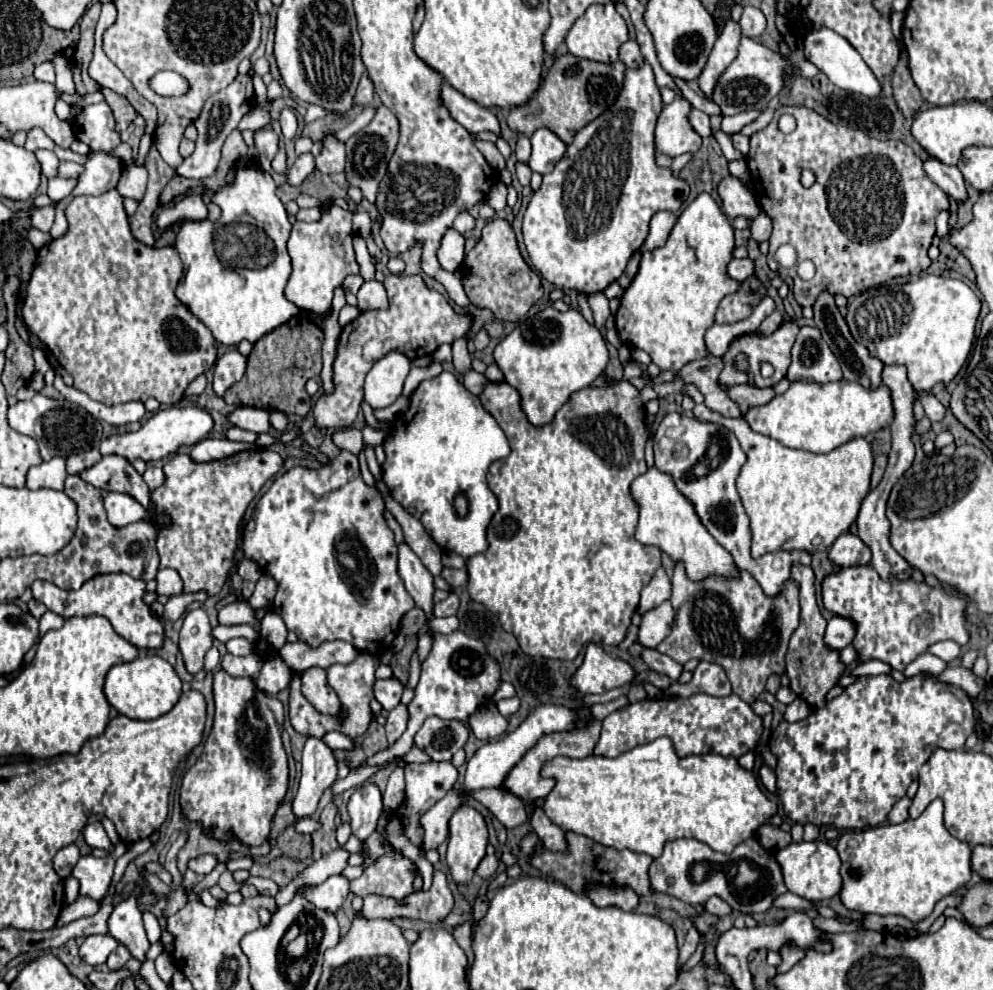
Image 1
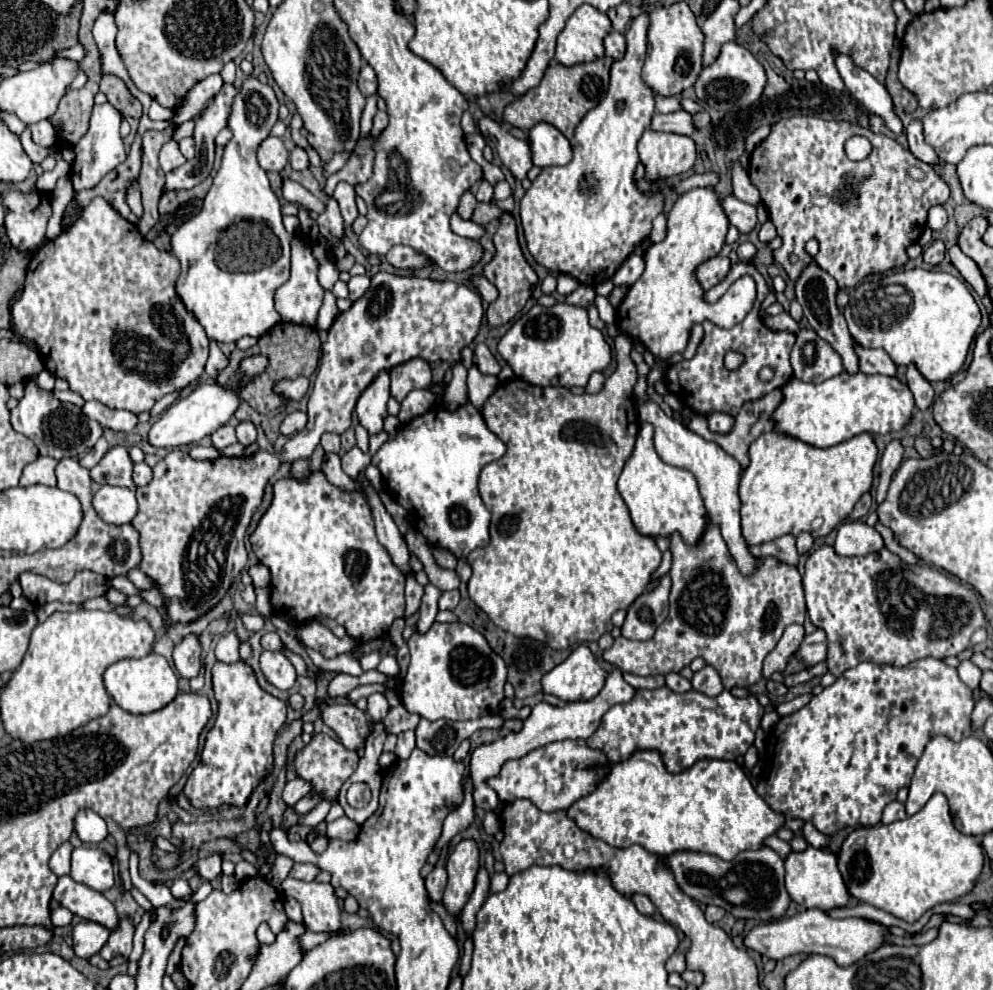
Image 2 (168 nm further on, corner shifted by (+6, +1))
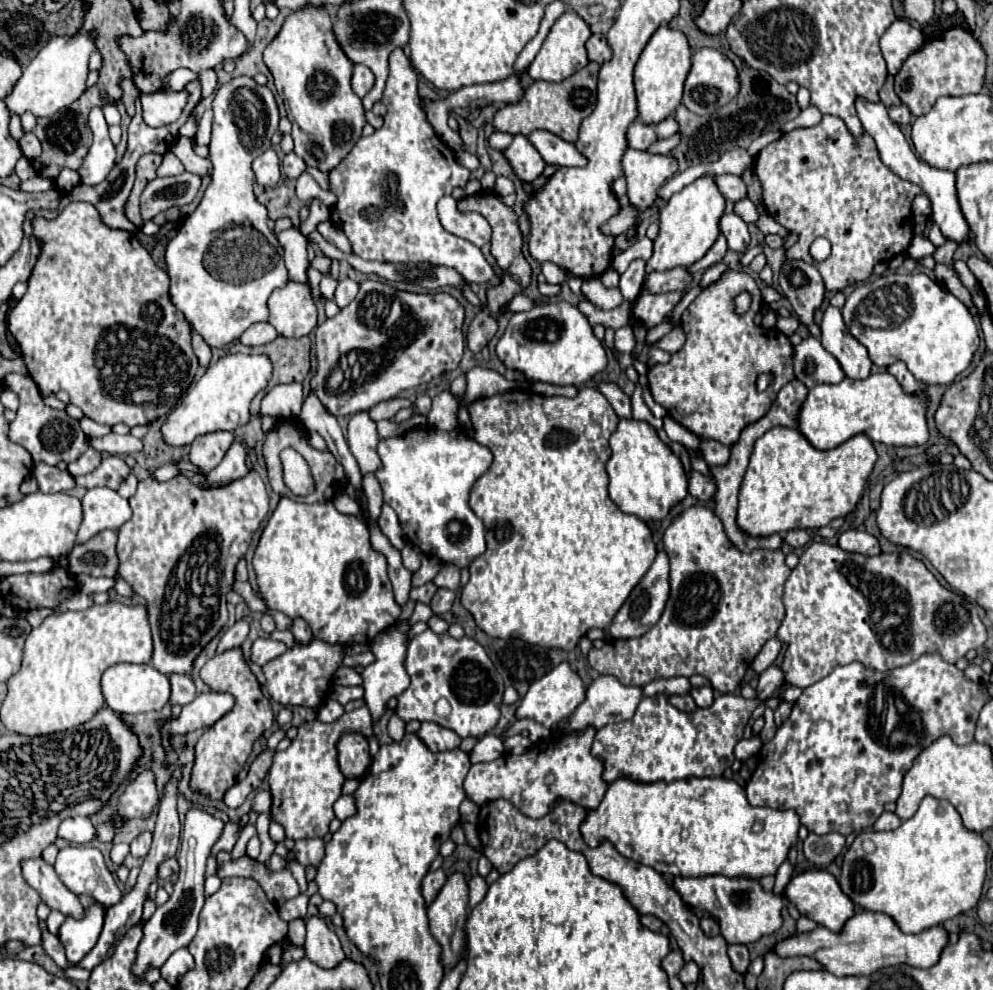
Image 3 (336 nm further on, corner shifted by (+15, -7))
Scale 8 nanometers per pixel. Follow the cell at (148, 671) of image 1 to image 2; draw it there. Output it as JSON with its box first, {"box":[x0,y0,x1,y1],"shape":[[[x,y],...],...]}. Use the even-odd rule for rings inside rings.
{"box":[104,652,178,714],"shape":[[[150,652],[144,658],[128,658],[108,666],[108,670],[104,672],[104,686],[120,708],[126,708],[128,712],[134,712],[134,714],[156,712],[158,708],[164,708],[166,704],[170,704],[178,694],[178,678],[174,670],[170,668],[164,656],[154,652]]]}

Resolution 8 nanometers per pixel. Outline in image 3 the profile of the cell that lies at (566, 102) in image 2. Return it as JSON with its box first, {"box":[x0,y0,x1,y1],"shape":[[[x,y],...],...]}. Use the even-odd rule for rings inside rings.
{"box":[493,62,599,142],"shape":[[[589,62],[585,68],[575,72],[571,78],[563,82],[545,82],[545,80],[535,80],[527,90],[521,102],[517,104],[507,104],[497,110],[493,118],[493,126],[499,132],[509,132],[509,134],[523,134],[529,136],[533,130],[549,130],[555,136],[563,138],[565,142],[575,142],[577,140],[577,128],[583,118],[587,118],[593,108],[595,108],[595,96],[597,96],[597,74],[599,74],[599,64]]]}

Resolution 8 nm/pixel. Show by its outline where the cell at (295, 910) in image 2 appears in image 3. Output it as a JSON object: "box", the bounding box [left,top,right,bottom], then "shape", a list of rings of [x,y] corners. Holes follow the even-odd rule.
{"box":[287,918,305,946],"shape":[[[295,918],[295,920],[289,922],[289,934],[287,934],[287,938],[293,944],[303,946],[303,942],[305,942],[305,924],[303,924],[301,918]]]}

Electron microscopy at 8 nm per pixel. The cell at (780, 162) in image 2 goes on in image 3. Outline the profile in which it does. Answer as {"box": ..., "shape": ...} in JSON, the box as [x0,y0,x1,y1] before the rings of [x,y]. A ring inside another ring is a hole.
{"box":[753,114,923,292],"shape":[[[825,114],[817,126],[795,128],[789,134],[783,134],[755,156],[753,172],[763,188],[765,212],[791,234],[797,234],[797,244],[787,248],[785,260],[805,260],[815,264],[823,276],[825,288],[831,292],[841,292],[851,284],[867,280],[873,274],[875,264],[887,262],[897,254],[905,254],[913,240],[911,204],[915,196],[923,194],[921,188],[891,172],[881,162],[875,140],[869,134],[863,134],[861,140],[855,140],[847,132],[845,122],[837,116]],[[819,236],[825,236],[833,248],[825,262],[813,262],[809,254],[811,242]]]}

